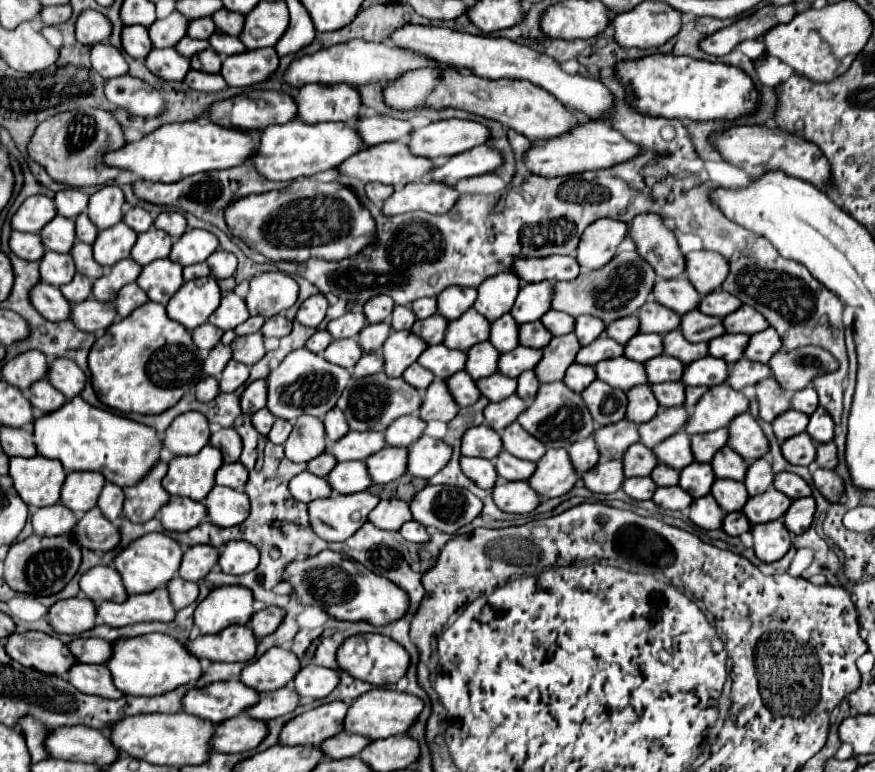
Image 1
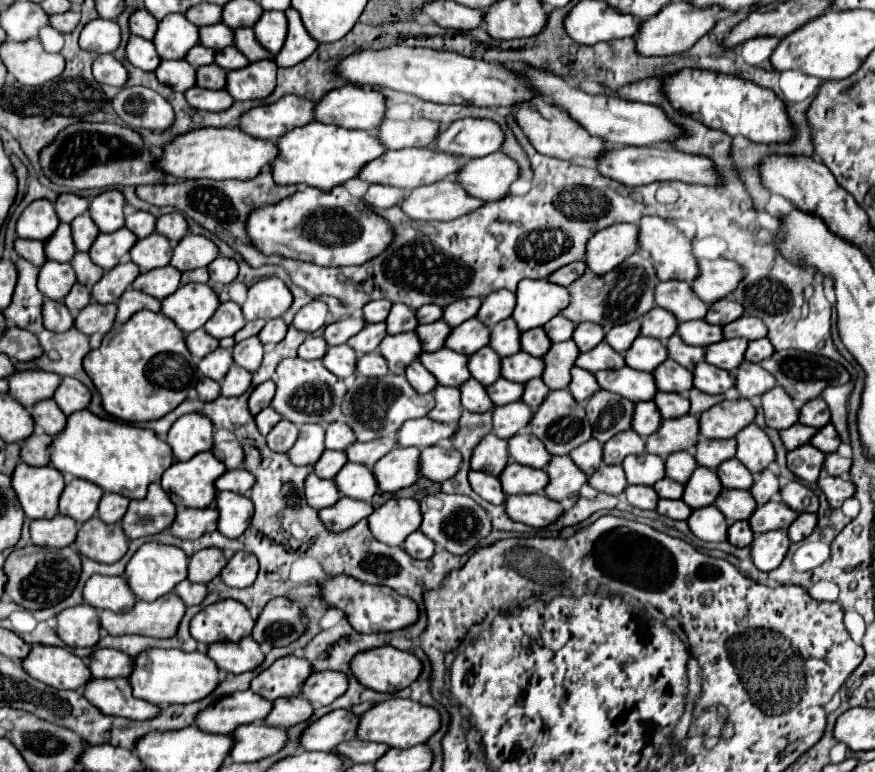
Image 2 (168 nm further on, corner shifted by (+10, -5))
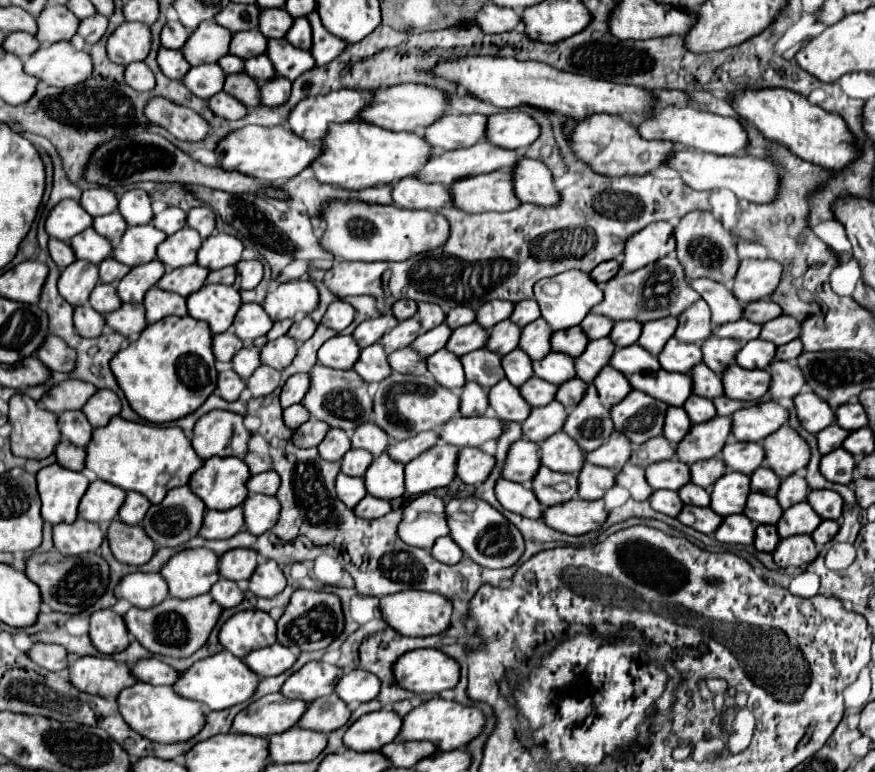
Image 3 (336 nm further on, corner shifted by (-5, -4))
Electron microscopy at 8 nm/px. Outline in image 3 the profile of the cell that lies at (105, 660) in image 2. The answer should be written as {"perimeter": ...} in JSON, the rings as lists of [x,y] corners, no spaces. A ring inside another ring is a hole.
{"perimeter":[[[143,658],[137,660],[135,664],[129,666],[131,674],[135,676],[135,680],[147,682],[147,684],[173,684],[177,678],[177,670],[173,670],[171,666],[163,664],[157,658]]]}

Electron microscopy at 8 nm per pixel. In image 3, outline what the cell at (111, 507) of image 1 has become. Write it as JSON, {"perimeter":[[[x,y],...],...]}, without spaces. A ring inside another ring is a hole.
{"perimeter":[[[127,492],[127,498],[123,502],[123,508],[119,510],[119,518],[125,524],[139,524],[145,516],[145,512],[149,510],[151,502],[141,496],[139,492]]]}

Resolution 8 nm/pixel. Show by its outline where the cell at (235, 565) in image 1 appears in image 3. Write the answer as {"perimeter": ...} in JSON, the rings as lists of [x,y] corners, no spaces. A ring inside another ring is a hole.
{"perimeter":[[[273,560],[259,564],[249,580],[249,590],[255,596],[263,596],[263,598],[277,596],[283,588],[285,588],[285,576],[279,570],[277,562],[273,562]]]}

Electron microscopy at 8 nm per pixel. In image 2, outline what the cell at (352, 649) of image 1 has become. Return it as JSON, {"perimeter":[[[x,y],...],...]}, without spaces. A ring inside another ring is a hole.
{"perimeter":[[[390,645],[358,653],[352,661],[356,679],[374,691],[396,693],[410,687],[422,673],[422,661],[410,651],[400,651]]]}

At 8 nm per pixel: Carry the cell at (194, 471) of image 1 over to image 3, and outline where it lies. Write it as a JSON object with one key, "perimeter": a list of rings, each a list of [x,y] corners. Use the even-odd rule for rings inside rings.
{"perimeter":[[[209,458],[191,476],[189,488],[207,508],[229,510],[247,498],[245,482],[249,476],[249,468],[241,458]]]}

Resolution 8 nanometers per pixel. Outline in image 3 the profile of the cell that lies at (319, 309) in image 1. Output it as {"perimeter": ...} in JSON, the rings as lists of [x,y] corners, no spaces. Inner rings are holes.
{"perimeter":[[[335,300],[329,304],[321,324],[327,324],[327,328],[341,332],[343,328],[347,328],[353,322],[353,316],[355,316],[355,310],[351,304],[347,304],[345,300]]]}

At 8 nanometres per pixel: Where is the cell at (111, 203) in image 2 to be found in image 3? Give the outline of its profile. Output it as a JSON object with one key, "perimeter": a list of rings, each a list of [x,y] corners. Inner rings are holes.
{"perimeter":[[[129,190],[119,200],[119,214],[125,218],[127,226],[149,224],[153,218],[151,198],[145,190]]]}

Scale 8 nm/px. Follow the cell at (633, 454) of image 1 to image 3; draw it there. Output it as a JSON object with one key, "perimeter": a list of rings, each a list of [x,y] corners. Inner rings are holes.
{"perimeter":[[[663,460],[655,462],[645,470],[647,482],[653,490],[679,490],[683,484],[689,482],[689,466],[675,460]]]}

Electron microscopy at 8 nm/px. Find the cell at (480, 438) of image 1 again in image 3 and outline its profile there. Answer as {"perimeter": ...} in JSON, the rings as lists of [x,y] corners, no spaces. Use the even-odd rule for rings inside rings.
{"perimeter":[[[521,438],[511,444],[503,470],[501,470],[501,476],[511,482],[527,484],[529,480],[533,480],[539,464],[541,464],[539,462],[539,446],[535,442]]]}

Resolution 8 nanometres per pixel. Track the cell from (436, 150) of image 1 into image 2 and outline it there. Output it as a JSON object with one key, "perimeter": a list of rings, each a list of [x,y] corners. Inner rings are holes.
{"perimeter":[[[466,117],[454,121],[448,129],[440,131],[434,149],[474,159],[498,151],[502,143],[504,131],[496,121]]]}

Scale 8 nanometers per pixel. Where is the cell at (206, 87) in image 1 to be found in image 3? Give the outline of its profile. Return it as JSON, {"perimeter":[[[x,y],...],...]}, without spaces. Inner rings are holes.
{"perimeter":[[[219,92],[219,94],[211,96],[209,98],[209,108],[215,116],[227,118],[227,120],[237,120],[237,118],[247,114],[247,106],[227,92]]]}

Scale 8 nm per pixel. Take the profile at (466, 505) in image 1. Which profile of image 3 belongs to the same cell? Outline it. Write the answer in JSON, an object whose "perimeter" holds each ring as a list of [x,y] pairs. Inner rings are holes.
{"perimeter":[[[475,496],[449,500],[445,506],[445,512],[447,512],[449,536],[463,550],[463,554],[471,558],[473,562],[477,562],[479,566],[505,568],[505,566],[513,566],[519,560],[523,552],[521,532],[485,500],[475,498]]]}

